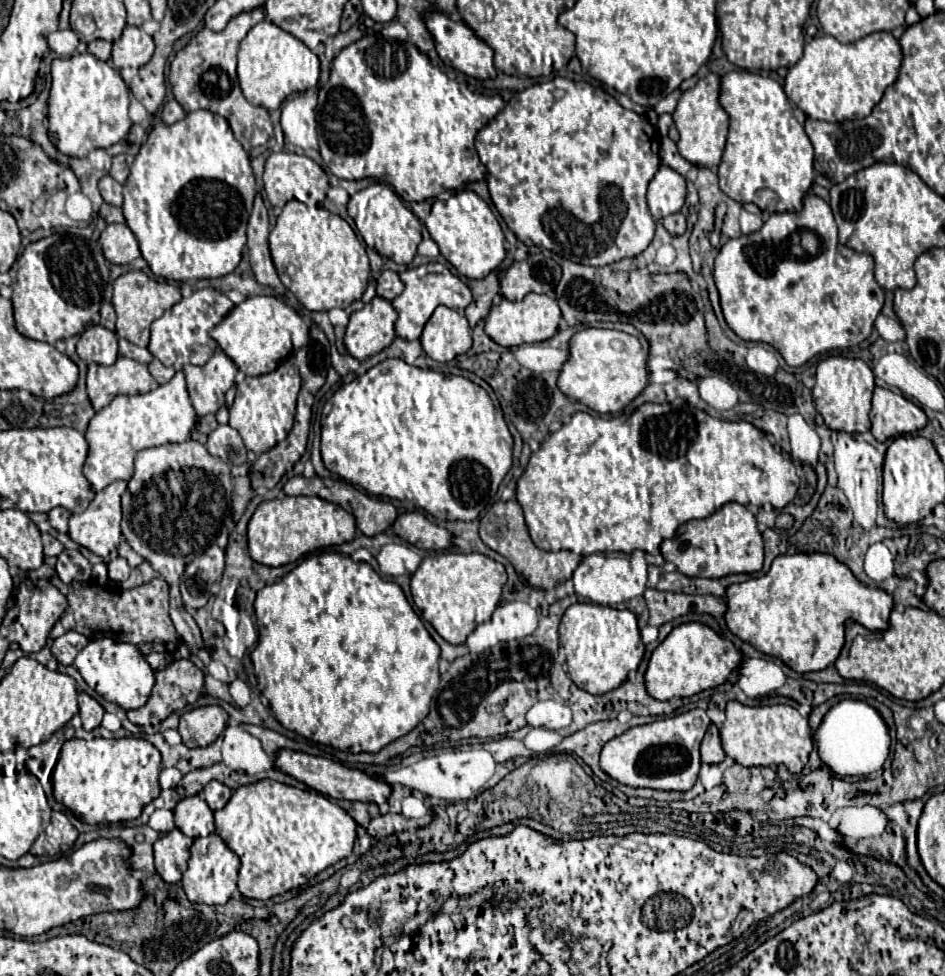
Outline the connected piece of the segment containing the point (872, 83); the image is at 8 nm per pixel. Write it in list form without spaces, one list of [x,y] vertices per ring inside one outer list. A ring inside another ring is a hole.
[[[873,32],[851,44],[841,44],[833,36],[817,36],[805,46],[803,58],[789,68],[785,94],[809,118],[825,122],[859,120],[869,116],[883,92],[895,84],[901,62],[903,52],[891,32]]]

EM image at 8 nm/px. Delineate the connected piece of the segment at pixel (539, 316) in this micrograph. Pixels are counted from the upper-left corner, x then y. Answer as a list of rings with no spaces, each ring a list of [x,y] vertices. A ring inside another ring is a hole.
[[[531,292],[521,302],[503,300],[499,306],[493,306],[487,320],[485,320],[485,332],[499,346],[517,348],[521,344],[533,344],[533,342],[549,340],[557,332],[559,320],[561,320],[561,310],[559,310],[557,302],[545,294]]]

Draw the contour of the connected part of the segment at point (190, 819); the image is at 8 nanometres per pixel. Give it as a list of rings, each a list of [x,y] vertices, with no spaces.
[[[191,796],[175,806],[175,826],[189,838],[207,836],[215,832],[213,812],[201,796]]]

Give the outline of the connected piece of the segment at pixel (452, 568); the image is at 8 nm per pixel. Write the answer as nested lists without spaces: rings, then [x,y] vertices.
[[[439,552],[427,556],[417,572],[411,576],[411,594],[415,606],[421,610],[423,620],[427,620],[437,634],[447,640],[449,644],[465,644],[467,636],[481,624],[491,620],[491,612],[495,612],[499,600],[501,600],[501,588],[507,582],[507,574],[503,564],[483,556],[483,554],[461,554],[461,552]]]

